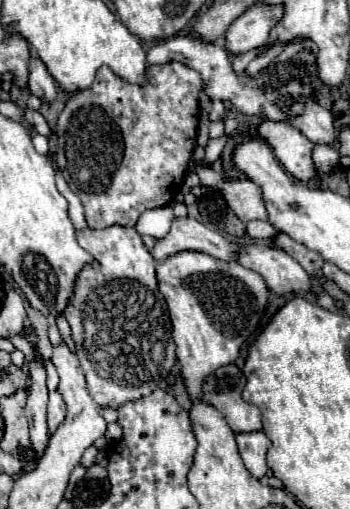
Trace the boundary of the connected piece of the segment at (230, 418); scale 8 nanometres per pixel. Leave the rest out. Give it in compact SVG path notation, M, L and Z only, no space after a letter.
M235 364L217 368L203 380L203 394L209 404L225 414L225 420L233 432L257 432L261 430L261 412L257 406L243 402L241 390L245 376Z

